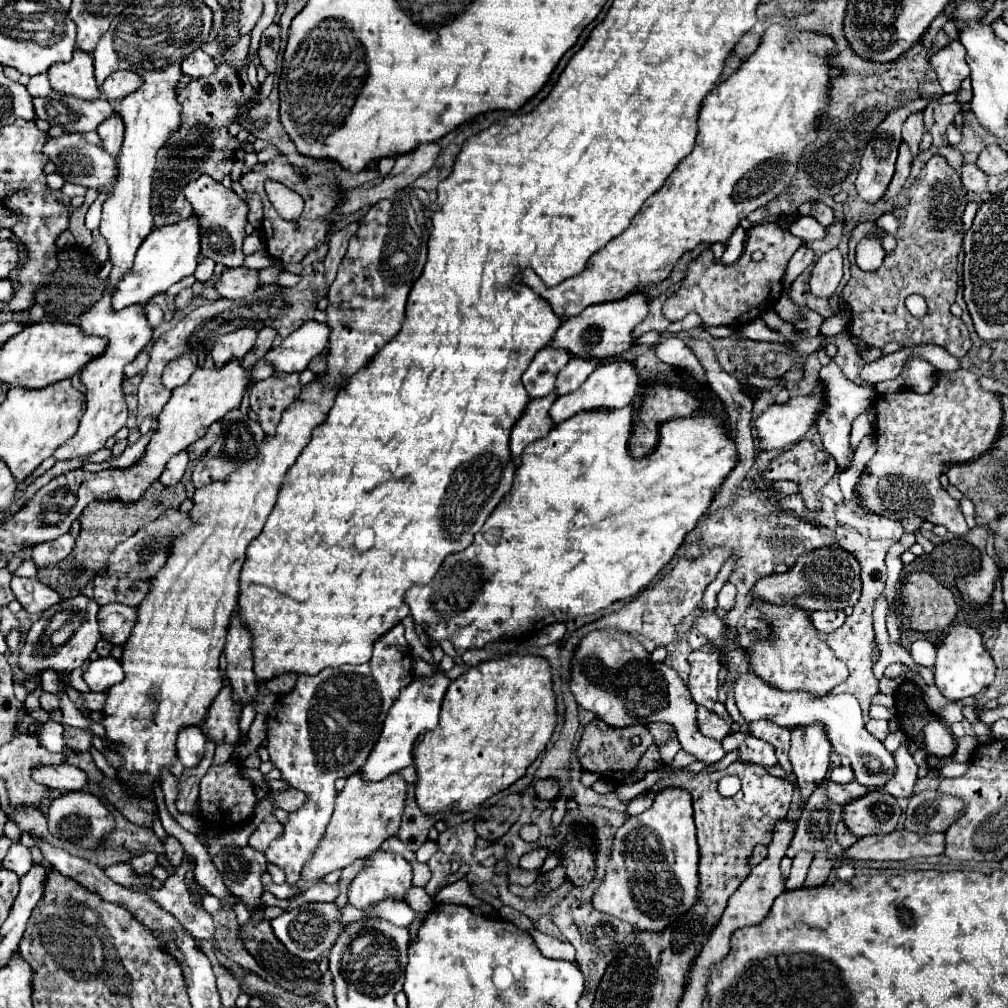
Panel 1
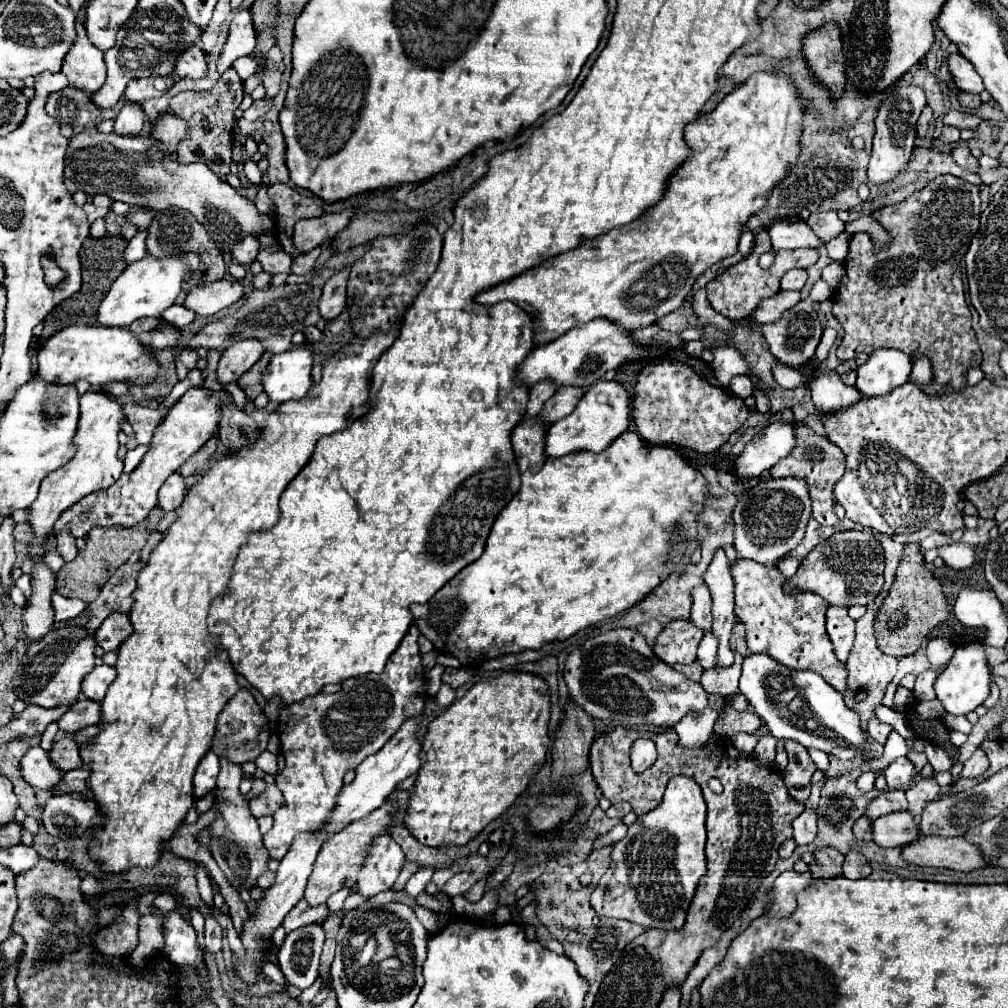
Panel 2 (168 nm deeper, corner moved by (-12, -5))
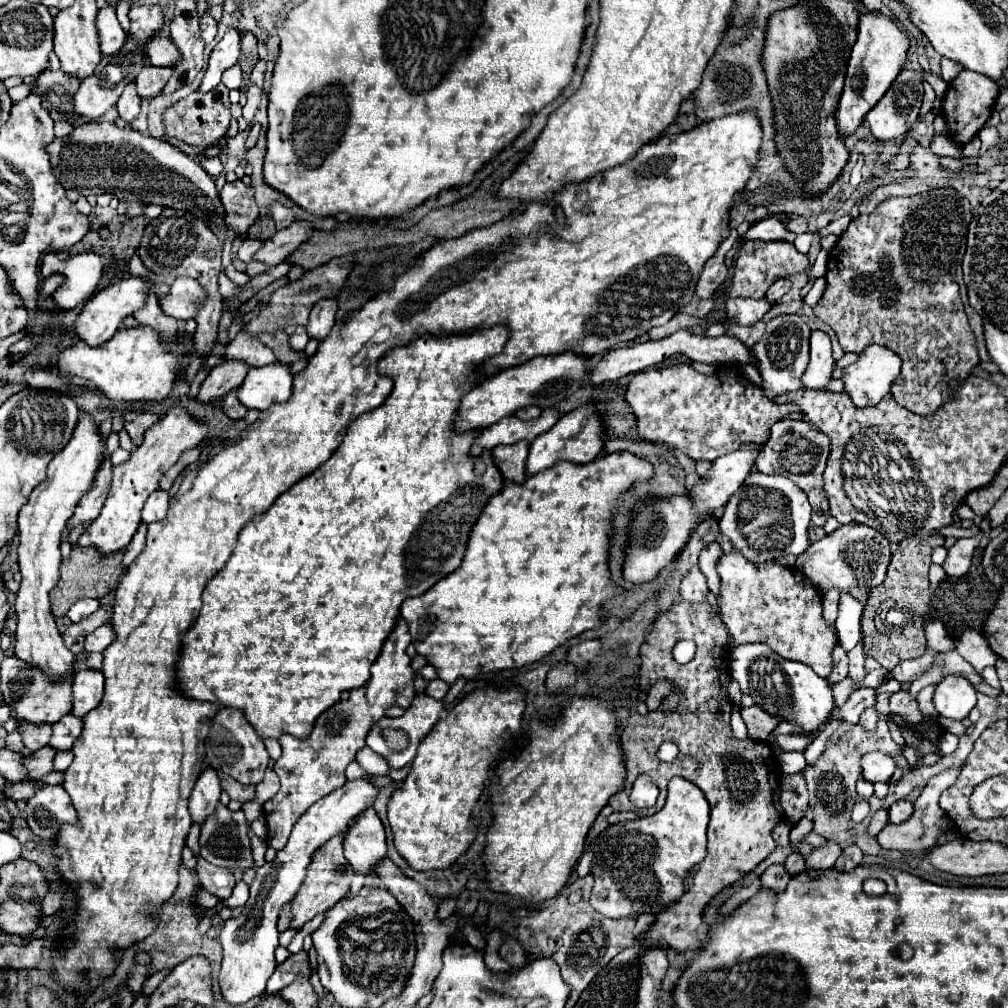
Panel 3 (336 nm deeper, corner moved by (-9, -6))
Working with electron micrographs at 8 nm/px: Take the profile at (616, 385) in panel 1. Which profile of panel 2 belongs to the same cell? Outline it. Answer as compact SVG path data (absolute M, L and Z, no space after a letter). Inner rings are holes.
M599 381L595 383L577 403L573 413L553 425L549 425L549 431L545 435L545 457L563 457L575 451L593 451L601 453L607 449L621 433L629 427L629 407L631 399L621 383L617 381Z

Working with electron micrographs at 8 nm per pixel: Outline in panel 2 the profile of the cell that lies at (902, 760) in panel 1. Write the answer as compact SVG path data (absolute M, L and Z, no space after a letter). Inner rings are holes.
M907 757L895 759L881 773L885 775L885 781L887 781L889 787L901 787L901 785L909 783L915 777L915 769L913 769L913 765L911 765L911 761Z

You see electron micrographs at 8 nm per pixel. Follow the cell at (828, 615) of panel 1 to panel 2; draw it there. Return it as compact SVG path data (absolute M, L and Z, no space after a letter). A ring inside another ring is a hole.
M829 605L827 609L827 635L833 643L835 657L845 663L855 641L855 621L847 615L845 607Z

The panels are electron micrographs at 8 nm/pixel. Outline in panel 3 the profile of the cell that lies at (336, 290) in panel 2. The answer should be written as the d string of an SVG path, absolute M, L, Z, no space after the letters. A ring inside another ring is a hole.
M322 298L318 304L314 304L310 312L310 322L308 322L308 334L310 338L326 338L330 330L334 328L334 318L336 318L336 298Z

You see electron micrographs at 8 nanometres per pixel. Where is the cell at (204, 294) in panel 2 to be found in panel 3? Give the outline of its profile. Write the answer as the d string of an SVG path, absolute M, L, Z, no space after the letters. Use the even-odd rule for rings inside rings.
M176 278L168 296L160 302L160 308L176 318L176 320L190 320L196 318L200 304L204 302L206 292L194 278Z

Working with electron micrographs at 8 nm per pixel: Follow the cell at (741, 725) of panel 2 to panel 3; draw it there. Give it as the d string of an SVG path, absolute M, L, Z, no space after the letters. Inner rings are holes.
M752 706L752 708L740 708L740 714L742 714L742 720L746 722L748 726L748 736L752 740L762 740L766 742L770 732L776 728L776 724L780 722L778 718L770 716L768 712L764 712L762 708L758 706Z

